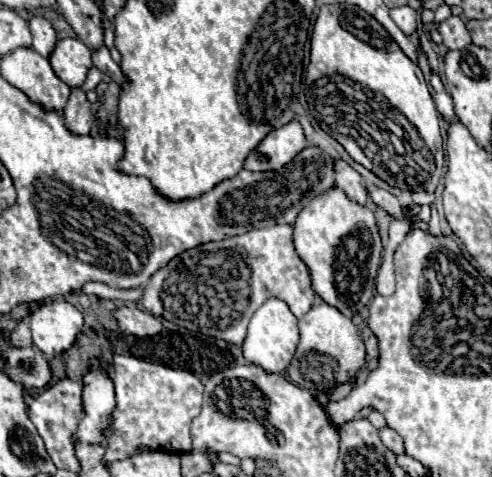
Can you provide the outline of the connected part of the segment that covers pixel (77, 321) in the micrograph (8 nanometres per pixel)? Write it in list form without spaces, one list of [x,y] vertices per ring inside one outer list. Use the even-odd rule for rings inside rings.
[[[46,299],[30,315],[34,345],[48,357],[60,355],[74,343],[76,335],[82,329],[82,323],[82,313],[66,299]]]

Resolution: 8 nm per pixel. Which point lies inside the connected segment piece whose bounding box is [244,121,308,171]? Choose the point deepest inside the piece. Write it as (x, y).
(281, 146)

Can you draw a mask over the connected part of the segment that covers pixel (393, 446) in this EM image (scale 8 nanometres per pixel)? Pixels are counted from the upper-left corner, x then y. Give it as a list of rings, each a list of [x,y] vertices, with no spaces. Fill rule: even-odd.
[[[384,427],[384,429],[380,429],[380,437],[382,437],[382,443],[390,451],[394,451],[396,455],[404,453],[404,439],[400,439],[400,435],[396,431],[392,431],[390,427]]]

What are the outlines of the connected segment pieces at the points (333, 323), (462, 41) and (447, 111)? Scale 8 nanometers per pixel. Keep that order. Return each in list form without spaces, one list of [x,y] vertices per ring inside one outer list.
[[[314,305],[300,321],[300,343],[296,349],[296,355],[288,367],[288,375],[292,383],[298,387],[304,387],[312,393],[324,391],[330,393],[342,383],[348,383],[356,371],[366,363],[366,349],[364,341],[352,323],[350,317],[342,315],[332,305]]]
[[[456,15],[442,21],[438,31],[440,31],[442,39],[444,39],[444,45],[449,50],[462,50],[466,45],[472,43],[472,37],[470,37],[470,33],[466,29],[466,23]]]
[[[430,73],[430,79],[428,79],[428,81],[430,81],[430,87],[432,87],[432,97],[434,97],[434,103],[436,103],[438,113],[444,117],[446,123],[458,123],[458,117],[456,117],[456,113],[454,113],[452,97],[446,93],[440,75]]]

